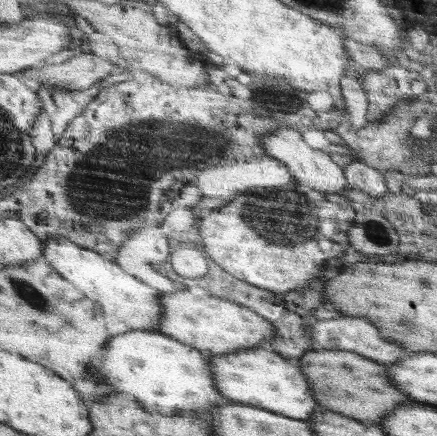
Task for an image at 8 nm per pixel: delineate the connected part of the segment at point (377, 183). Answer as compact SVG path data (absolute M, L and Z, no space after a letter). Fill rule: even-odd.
M353 159L345 167L345 173L352 187L376 198L388 194L383 173L367 166L365 162L361 162L359 159Z

